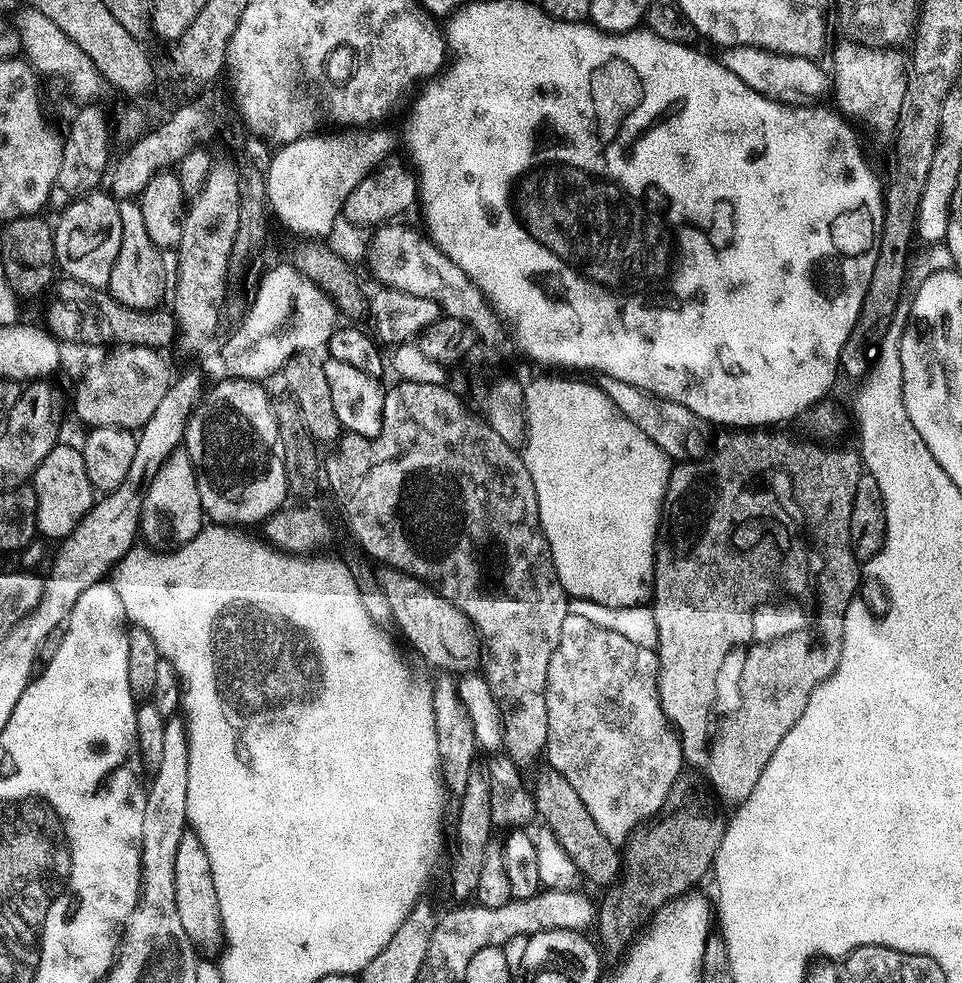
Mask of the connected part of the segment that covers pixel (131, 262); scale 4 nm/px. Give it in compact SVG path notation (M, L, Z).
M124 198L119 201L119 205L122 218L122 250L118 252L118 262L114 262L114 270L111 271L106 291L124 307L151 312L159 309L169 295L170 268L169 265L168 268L164 265L165 253L150 239L139 203L132 198Z

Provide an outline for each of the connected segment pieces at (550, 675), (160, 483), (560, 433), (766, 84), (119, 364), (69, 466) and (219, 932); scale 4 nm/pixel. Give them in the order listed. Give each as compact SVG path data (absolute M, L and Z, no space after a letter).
M569 615L566 622L562 622L562 634L558 637L558 646L554 646L554 654L550 654L550 670L546 670L546 710L548 711L548 741L544 747L546 753L547 767L558 770L574 790L578 790L578 798L586 806L588 816L594 818L598 830L606 834L610 843L622 846L630 839L633 830L637 825L655 816L656 811L666 802L670 790L674 786L676 779L682 775L682 769L686 761L684 751L680 749L680 738L675 728L668 723L668 716L662 708L660 701L660 659L656 657L653 650L638 646L637 643L630 642L627 638L622 638L613 630L606 630L602 626L594 625L587 618Z
M177 450L162 462L158 474L154 474L154 482L150 482L144 491L139 535L143 543L153 550L175 550L193 540L205 520L198 498L196 468L190 462L187 452Z
M560 374L548 375L552 376L540 376L532 385L529 383L524 390L528 438L524 443L522 455L530 470L530 478L534 478L534 490L538 494L540 525L550 546L554 570L569 597L601 603L606 607L634 607L647 601L654 592L656 533L660 527L660 509L664 506L664 491L668 485L669 457L665 456L658 446L654 446L654 442L650 442L650 438L646 438L646 434L642 434L642 430L638 430L638 426L595 383L587 384L584 380L563 380L560 377L563 375Z
M740 45L739 48L724 48L719 53L720 63L726 66L750 90L758 90L758 94L768 96L771 100L780 100L784 104L803 105L805 102L820 102L824 95L830 92L830 76L813 57L810 56L787 56L777 52L767 52L765 48Z
M123 345L111 349L109 356L101 358L84 372L76 384L76 416L81 425L94 428L127 428L139 430L154 414L174 378L165 353L146 345Z
M57 442L54 450L50 450L46 458L42 458L38 470L30 477L30 483L38 498L36 530L48 540L65 540L74 526L78 526L78 522L82 522L82 518L92 509L94 489L90 478L86 478L86 462L83 451L79 448Z
M190 830L182 834L178 855L174 857L174 902L178 902L178 918L186 929L186 938L190 938L197 953L219 953L225 942L218 894L214 891L214 874L210 874L210 858L206 858L206 849Z

